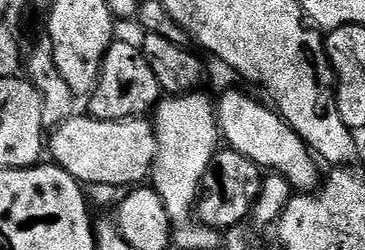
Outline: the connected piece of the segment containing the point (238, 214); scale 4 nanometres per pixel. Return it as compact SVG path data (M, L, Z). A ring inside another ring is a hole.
M231 148L217 149L200 181L200 195L194 211L196 221L221 232L239 227L239 222L253 213L264 180L261 166L254 160Z

